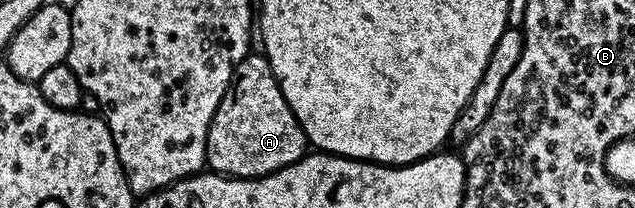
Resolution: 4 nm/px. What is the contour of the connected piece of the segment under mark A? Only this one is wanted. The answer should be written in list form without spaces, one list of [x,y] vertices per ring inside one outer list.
[[[265,53],[247,54],[246,59],[235,68],[230,87],[226,89],[216,108],[216,116],[212,116],[206,141],[206,166],[213,173],[225,174],[232,178],[263,178],[288,164],[299,162],[307,153],[308,143],[304,128],[300,128],[292,108],[288,108],[288,100],[284,100],[284,92],[280,92],[280,84],[268,64]]]

